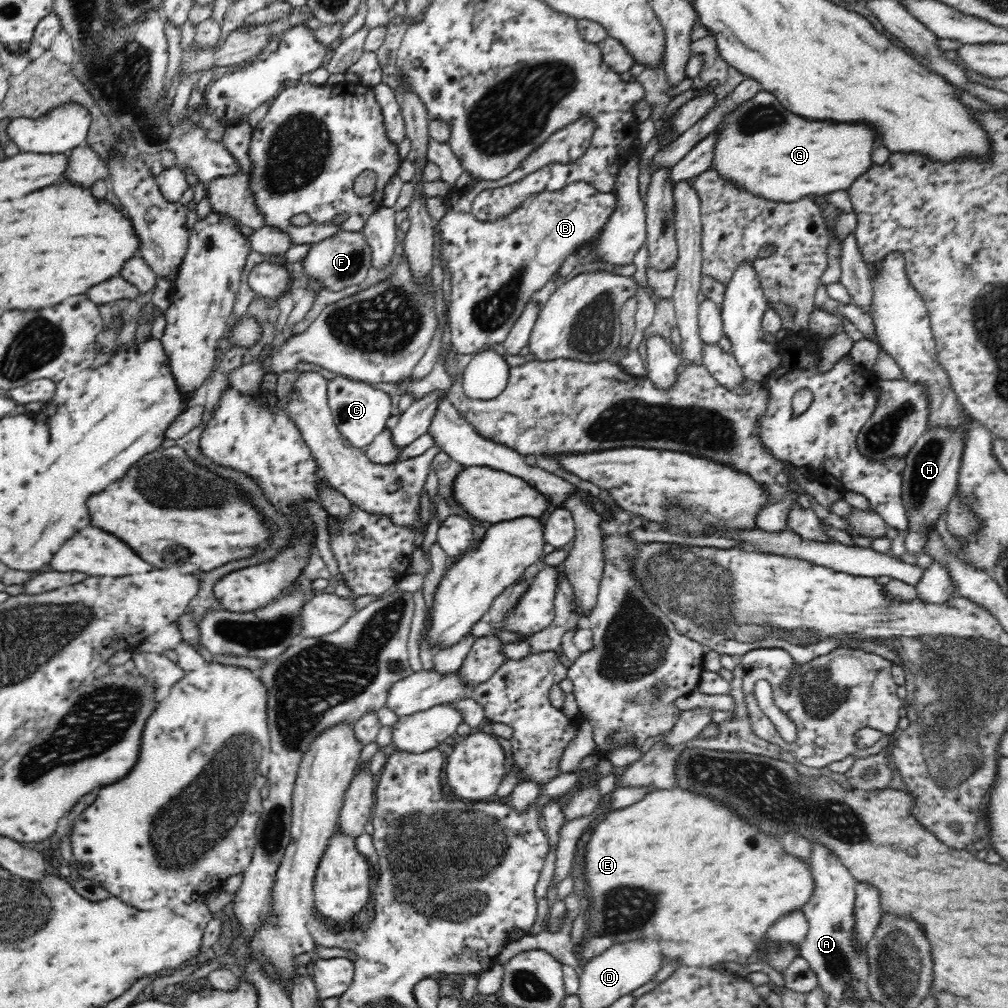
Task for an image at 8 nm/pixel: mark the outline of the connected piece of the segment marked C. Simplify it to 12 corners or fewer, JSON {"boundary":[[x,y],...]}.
{"boundary":[[364,381],[327,383],[334,425],[363,449],[392,416],[390,396]]}

